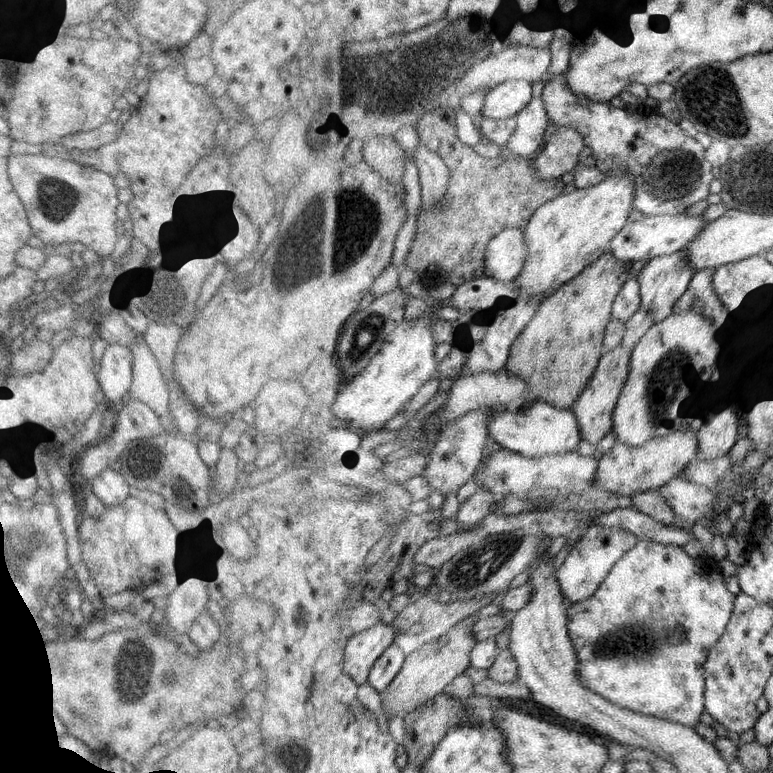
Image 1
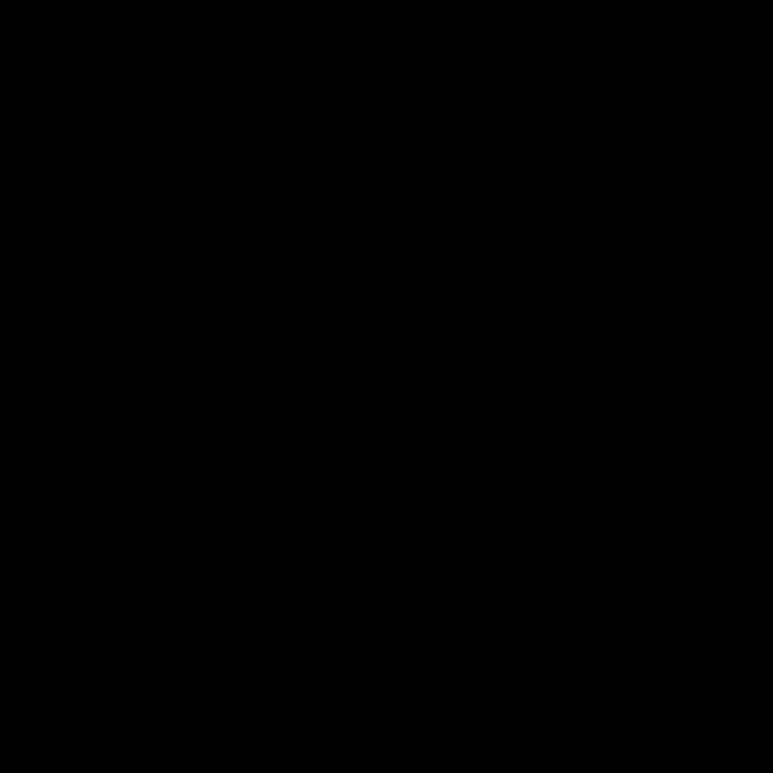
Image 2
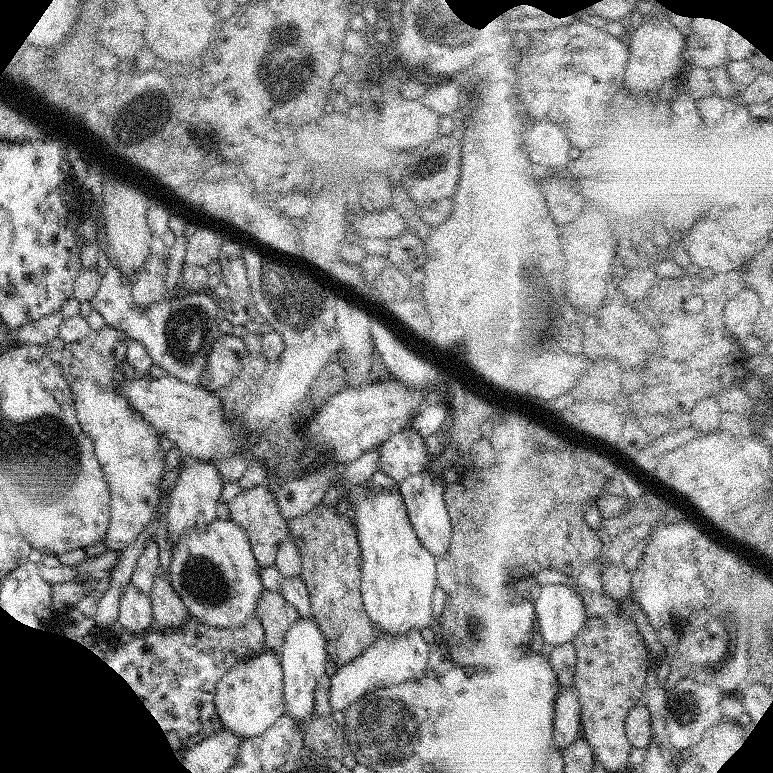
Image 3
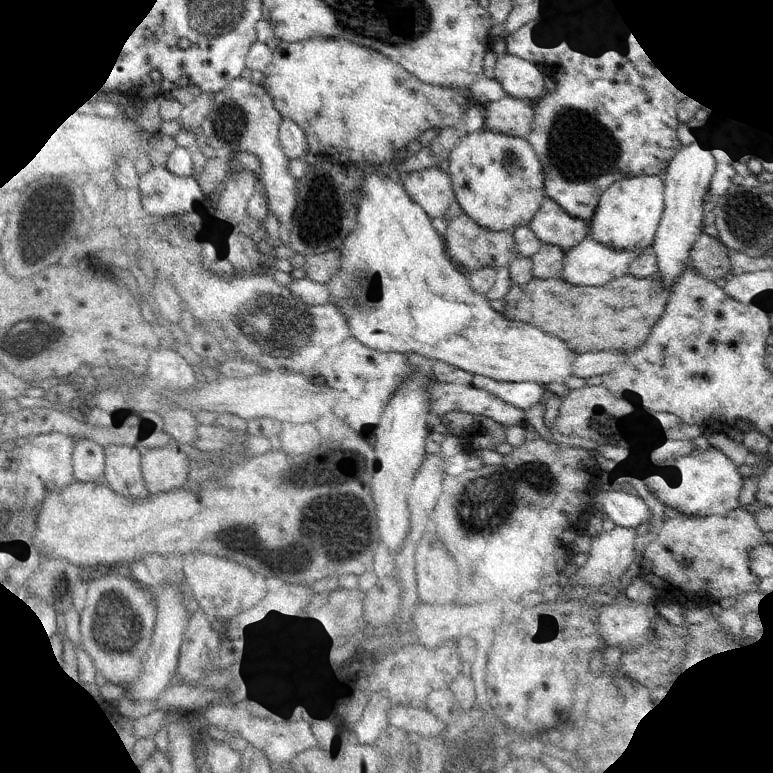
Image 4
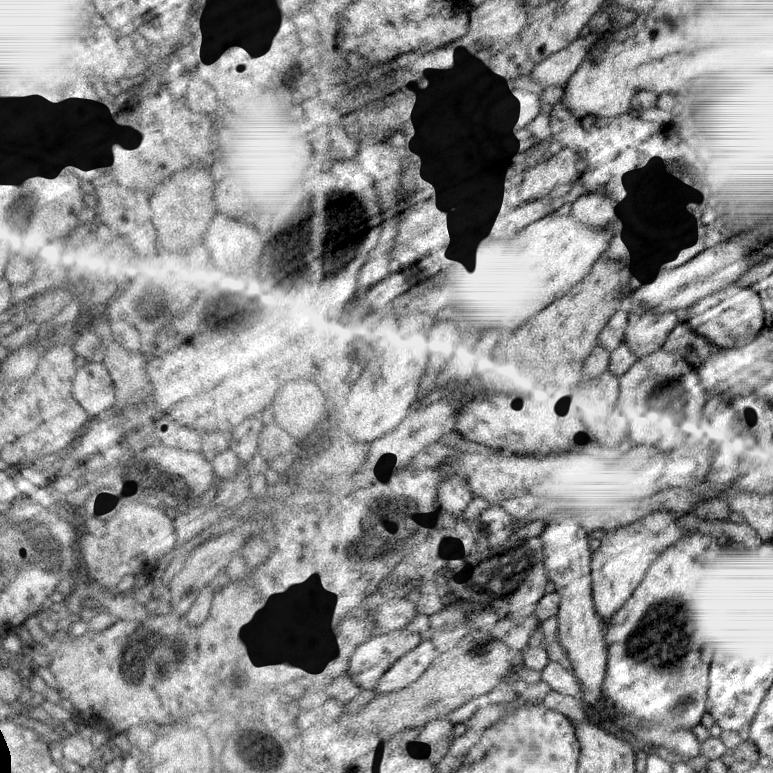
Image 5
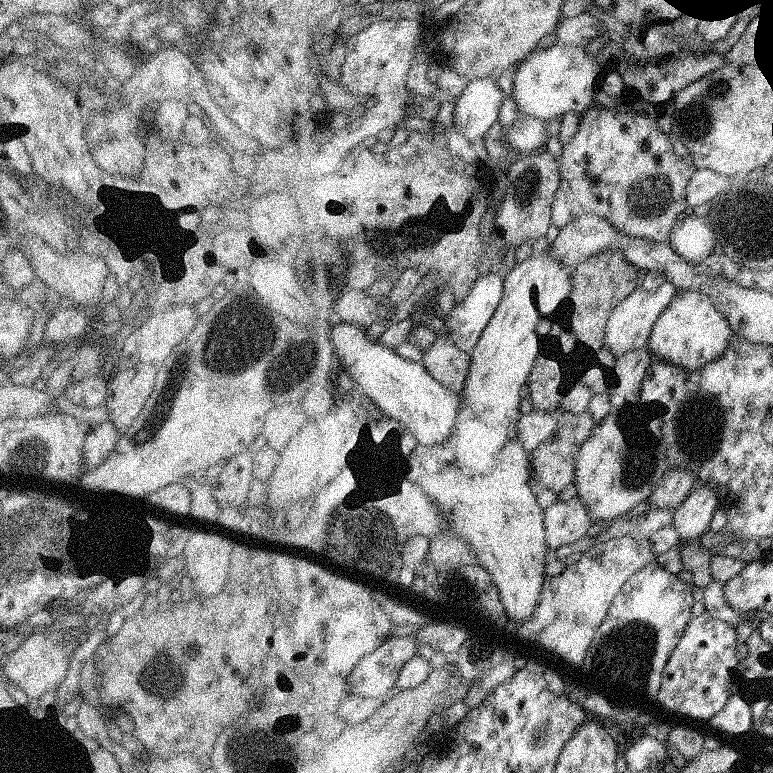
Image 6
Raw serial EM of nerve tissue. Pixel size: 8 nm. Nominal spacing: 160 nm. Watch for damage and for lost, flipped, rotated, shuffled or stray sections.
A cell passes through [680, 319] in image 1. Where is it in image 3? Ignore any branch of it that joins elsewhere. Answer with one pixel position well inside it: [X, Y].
[212, 572]

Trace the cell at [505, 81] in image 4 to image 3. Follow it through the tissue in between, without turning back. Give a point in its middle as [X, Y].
[134, 615]

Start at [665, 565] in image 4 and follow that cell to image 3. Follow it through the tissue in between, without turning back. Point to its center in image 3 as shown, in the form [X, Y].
[610, 668]

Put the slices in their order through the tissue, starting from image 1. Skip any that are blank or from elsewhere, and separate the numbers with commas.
1, 5, 3, 6, 4

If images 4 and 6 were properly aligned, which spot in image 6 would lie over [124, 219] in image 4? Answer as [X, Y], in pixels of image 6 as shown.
[322, 700]

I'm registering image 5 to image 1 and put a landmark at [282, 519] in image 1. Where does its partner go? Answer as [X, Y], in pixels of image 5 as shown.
[293, 510]

